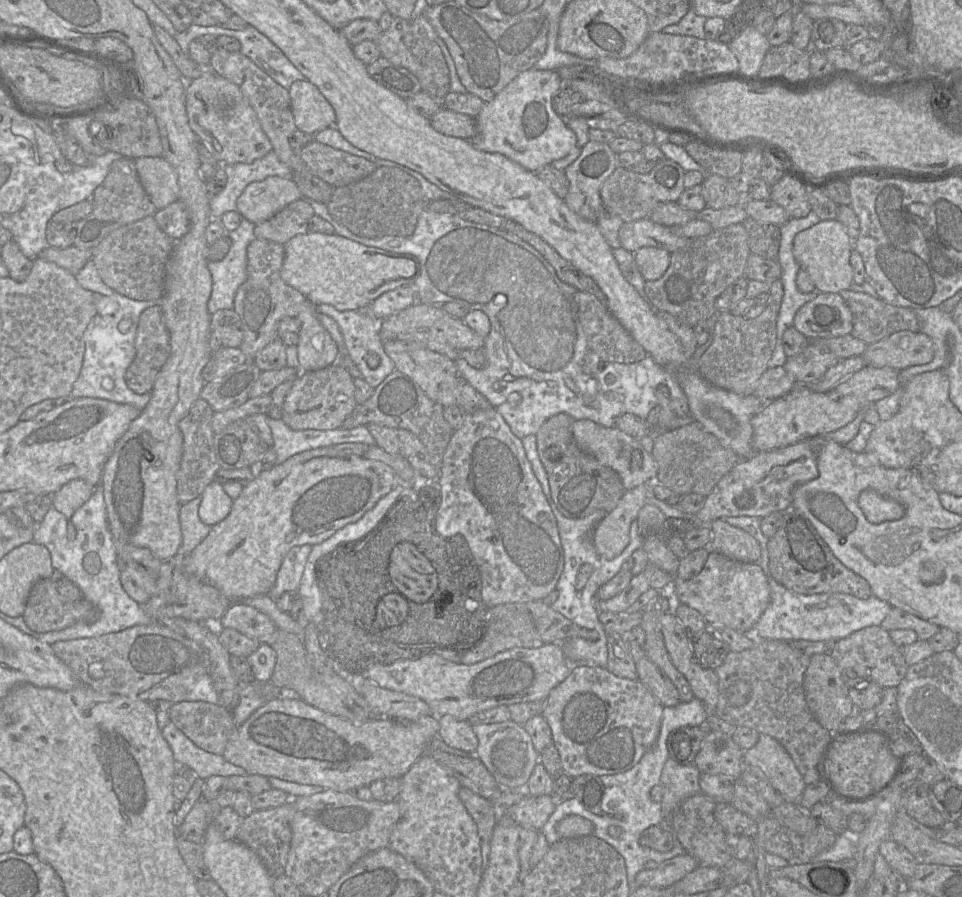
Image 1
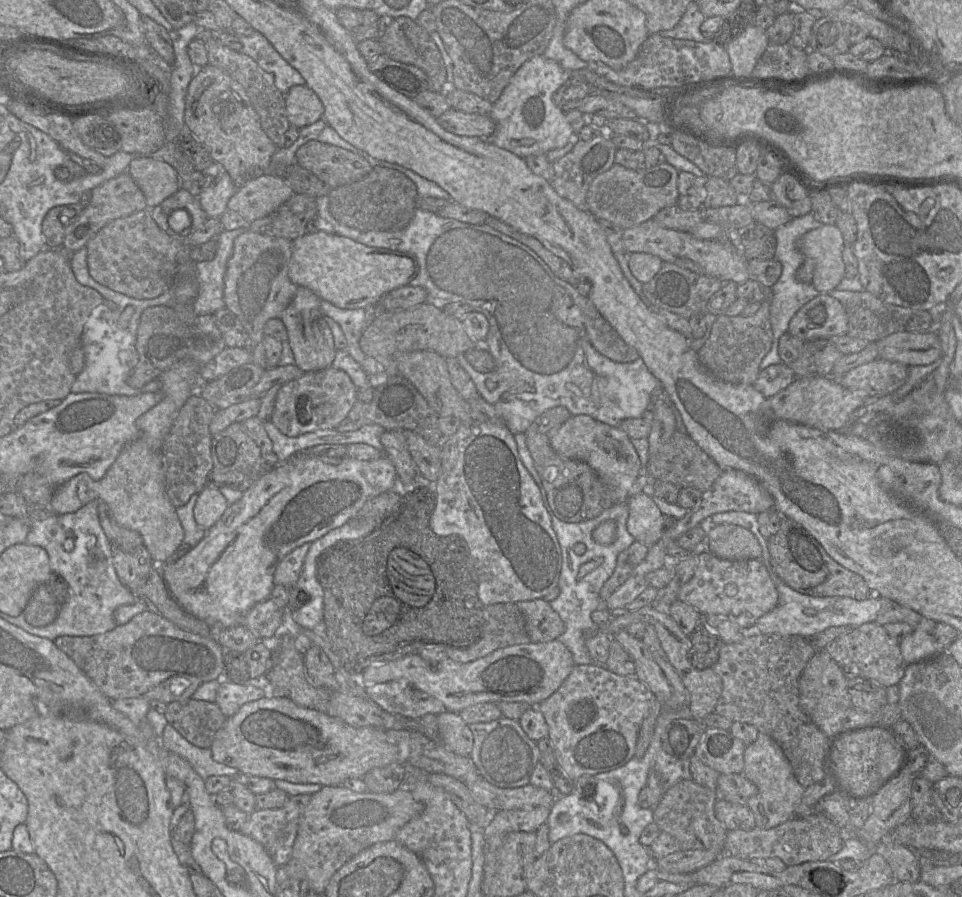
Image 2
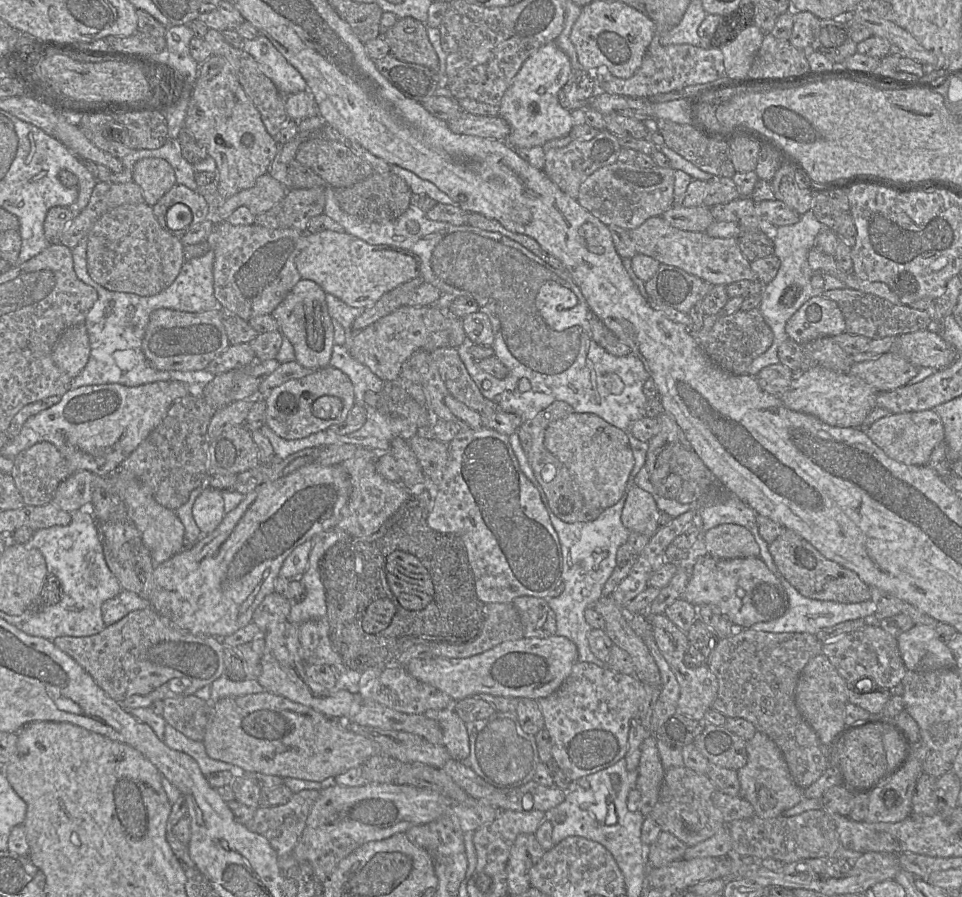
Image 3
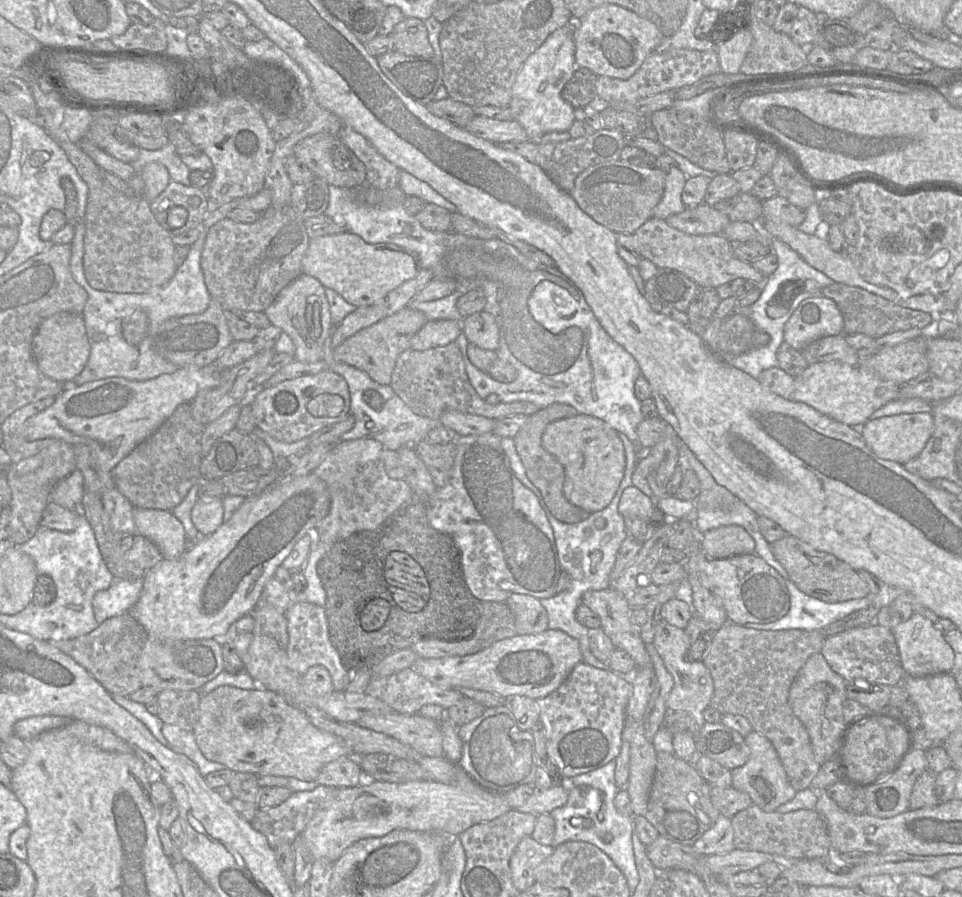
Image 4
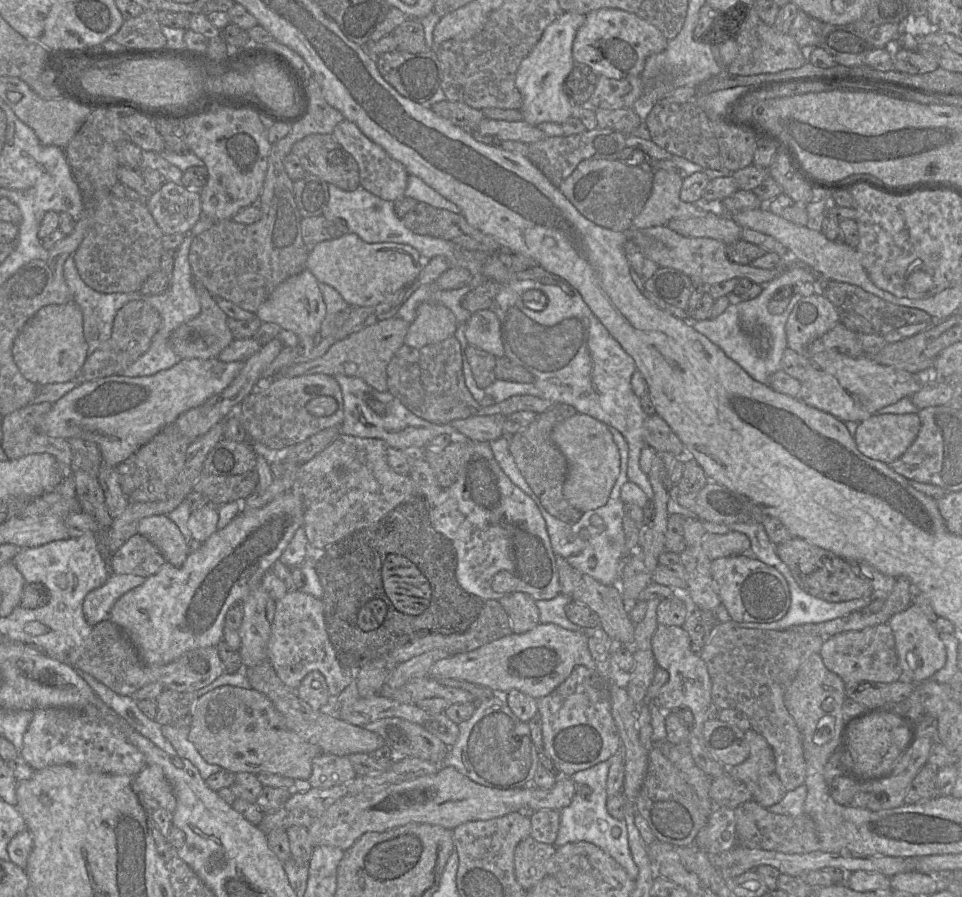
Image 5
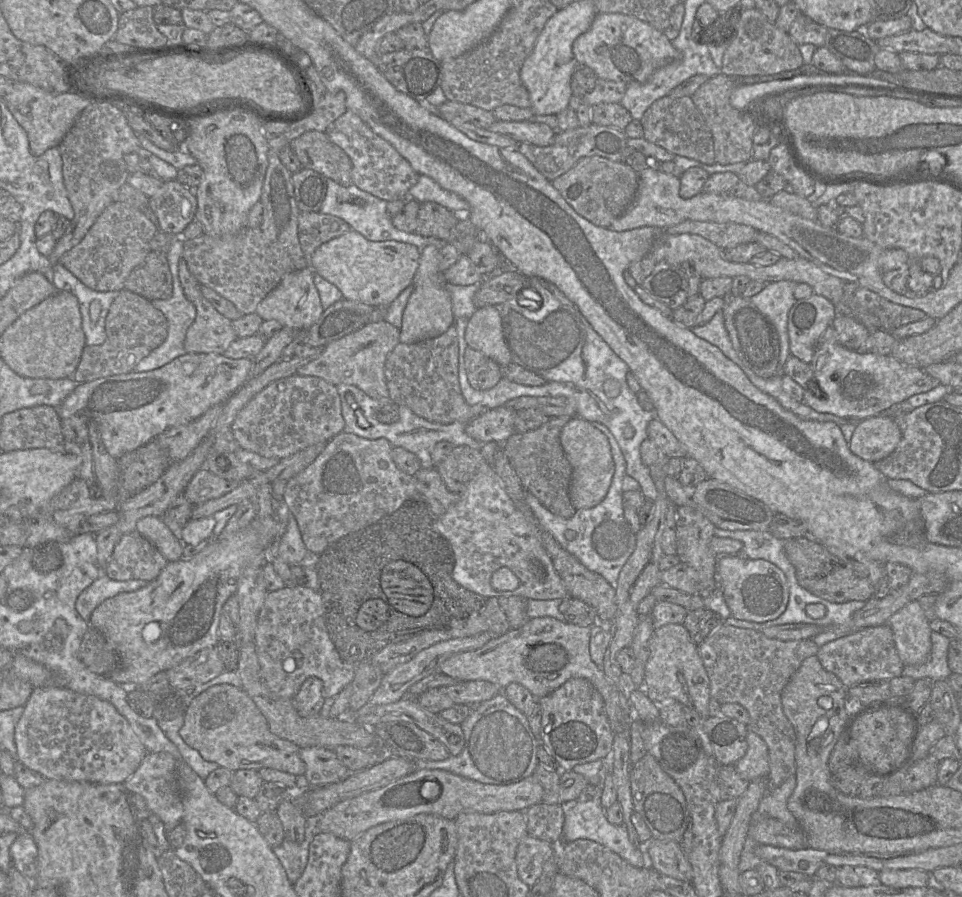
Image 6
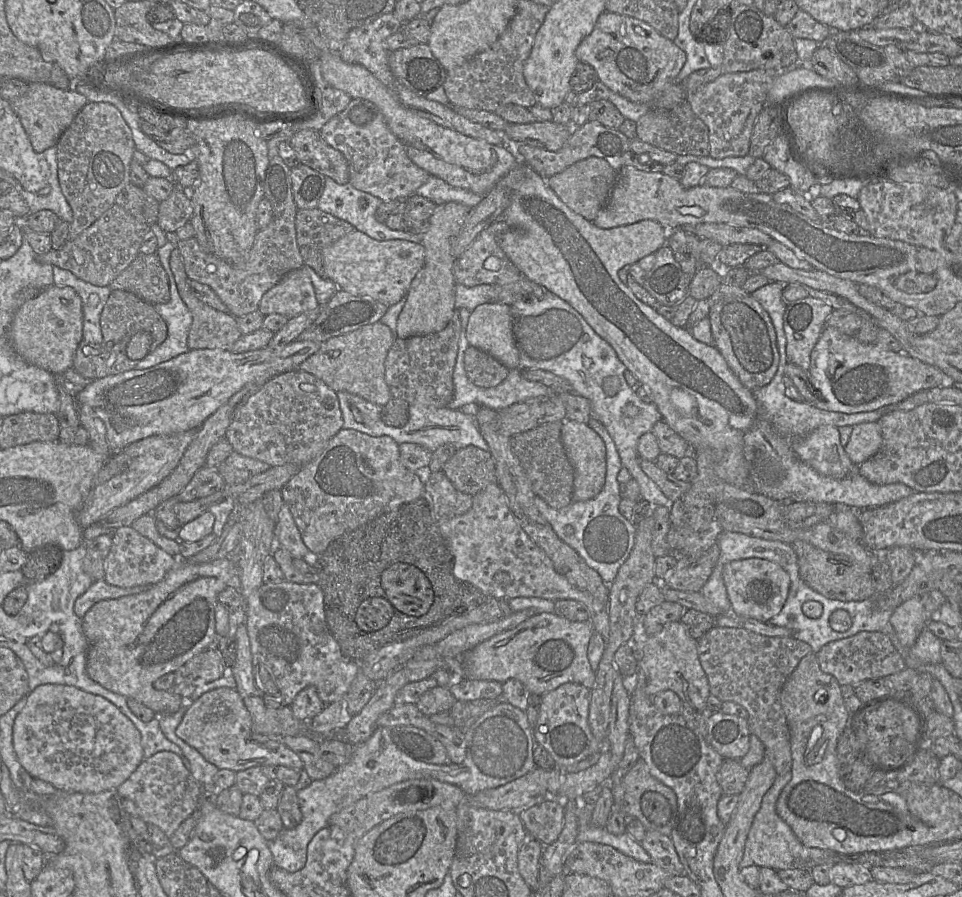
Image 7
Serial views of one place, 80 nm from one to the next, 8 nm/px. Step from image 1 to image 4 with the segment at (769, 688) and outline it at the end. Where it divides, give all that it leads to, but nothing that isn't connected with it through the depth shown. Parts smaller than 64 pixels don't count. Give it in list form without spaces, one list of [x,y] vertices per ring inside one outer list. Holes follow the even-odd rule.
[[[727,620],[702,658],[714,682],[710,706],[722,715],[744,716],[755,732],[769,739],[797,792],[811,787],[821,765],[815,760],[807,729],[789,705],[789,690],[807,659],[821,651],[824,640],[821,631],[757,630]]]

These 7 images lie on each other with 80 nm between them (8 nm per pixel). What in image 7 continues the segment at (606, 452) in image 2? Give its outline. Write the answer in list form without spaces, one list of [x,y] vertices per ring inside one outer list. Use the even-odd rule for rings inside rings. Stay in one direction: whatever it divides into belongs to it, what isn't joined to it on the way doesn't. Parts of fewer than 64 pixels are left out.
[[[565,420],[561,428],[561,440],[574,469],[573,501],[595,498],[603,489],[607,471],[606,448],[602,438],[588,424]]]

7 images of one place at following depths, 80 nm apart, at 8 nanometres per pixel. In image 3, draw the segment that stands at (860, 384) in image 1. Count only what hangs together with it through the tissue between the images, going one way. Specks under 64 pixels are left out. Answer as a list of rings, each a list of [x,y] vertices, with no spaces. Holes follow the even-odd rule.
[[[889,351],[875,359],[854,363],[846,373],[865,381],[878,393],[882,393],[907,385],[918,371],[919,368],[903,356]]]

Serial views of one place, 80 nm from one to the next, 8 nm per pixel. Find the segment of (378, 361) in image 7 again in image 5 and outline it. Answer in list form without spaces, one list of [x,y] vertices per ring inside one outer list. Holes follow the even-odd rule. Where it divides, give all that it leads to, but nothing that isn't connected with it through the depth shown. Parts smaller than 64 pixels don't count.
[[[397,316],[382,320],[337,341],[319,358],[303,363],[293,363],[278,376],[325,374],[334,377],[341,374],[361,378],[373,389],[386,392],[388,391],[387,366],[397,350],[404,345],[410,324]]]

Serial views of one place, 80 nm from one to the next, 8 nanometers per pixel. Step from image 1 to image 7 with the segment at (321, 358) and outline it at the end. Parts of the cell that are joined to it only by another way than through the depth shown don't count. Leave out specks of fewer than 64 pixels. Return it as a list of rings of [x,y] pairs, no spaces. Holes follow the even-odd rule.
[[[302,270],[286,274],[261,298],[258,310],[264,315],[281,314],[287,318],[321,307],[310,277]]]

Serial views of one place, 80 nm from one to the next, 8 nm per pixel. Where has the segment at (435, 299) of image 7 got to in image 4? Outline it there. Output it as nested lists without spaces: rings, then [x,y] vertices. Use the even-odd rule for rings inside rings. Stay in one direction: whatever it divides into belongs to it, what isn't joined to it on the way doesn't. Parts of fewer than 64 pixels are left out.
[[[428,320],[412,337],[410,348],[417,351],[424,351],[454,342],[463,331],[462,324],[463,321]]]

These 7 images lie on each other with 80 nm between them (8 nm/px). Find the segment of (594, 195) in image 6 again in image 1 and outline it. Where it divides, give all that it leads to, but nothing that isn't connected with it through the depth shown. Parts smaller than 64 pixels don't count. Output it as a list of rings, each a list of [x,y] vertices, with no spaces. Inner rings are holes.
[[[667,158],[657,161],[655,167],[644,174],[635,173],[618,166],[601,187],[600,196],[603,207],[610,213],[619,216],[623,222],[649,218],[657,204],[678,201],[685,189],[685,172],[678,163]]]

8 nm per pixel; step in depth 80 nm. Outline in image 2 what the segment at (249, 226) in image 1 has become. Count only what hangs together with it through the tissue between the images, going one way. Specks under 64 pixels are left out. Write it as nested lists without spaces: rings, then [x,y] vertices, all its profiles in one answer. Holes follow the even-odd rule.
[[[248,229],[225,230],[217,236],[218,249],[210,261],[193,263],[198,294],[193,304],[196,315],[214,315],[225,307],[224,277],[227,263],[233,253],[235,239]]]

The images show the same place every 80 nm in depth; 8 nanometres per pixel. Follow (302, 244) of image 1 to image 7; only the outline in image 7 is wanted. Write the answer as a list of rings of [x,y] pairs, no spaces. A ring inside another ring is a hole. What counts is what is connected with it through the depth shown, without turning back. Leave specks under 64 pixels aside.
[[[358,230],[341,237],[322,251],[326,278],[334,282],[338,289],[372,298],[388,307],[406,298],[424,260],[425,248],[422,244],[406,240],[377,241]]]

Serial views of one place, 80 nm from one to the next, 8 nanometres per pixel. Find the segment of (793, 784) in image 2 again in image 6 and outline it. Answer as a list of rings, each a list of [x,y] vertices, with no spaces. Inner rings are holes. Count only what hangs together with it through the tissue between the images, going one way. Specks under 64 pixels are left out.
[[[753,731],[747,732],[748,750],[735,768],[746,780],[767,779],[770,773],[769,752],[765,741]]]

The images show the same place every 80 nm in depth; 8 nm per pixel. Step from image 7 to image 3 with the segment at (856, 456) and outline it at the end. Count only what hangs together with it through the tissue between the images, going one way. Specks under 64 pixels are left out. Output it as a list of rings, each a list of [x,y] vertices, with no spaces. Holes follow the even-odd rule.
[[[933,409],[882,417],[866,429],[866,434],[889,458],[917,466],[926,465],[933,449],[945,438],[941,418]]]

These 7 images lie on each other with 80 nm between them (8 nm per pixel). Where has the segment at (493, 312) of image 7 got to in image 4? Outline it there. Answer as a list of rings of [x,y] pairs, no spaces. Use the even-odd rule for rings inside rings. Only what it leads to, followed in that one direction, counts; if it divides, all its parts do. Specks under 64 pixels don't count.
[[[484,310],[474,313],[464,318],[462,328],[469,343],[485,350],[498,350],[500,335],[492,314]]]

